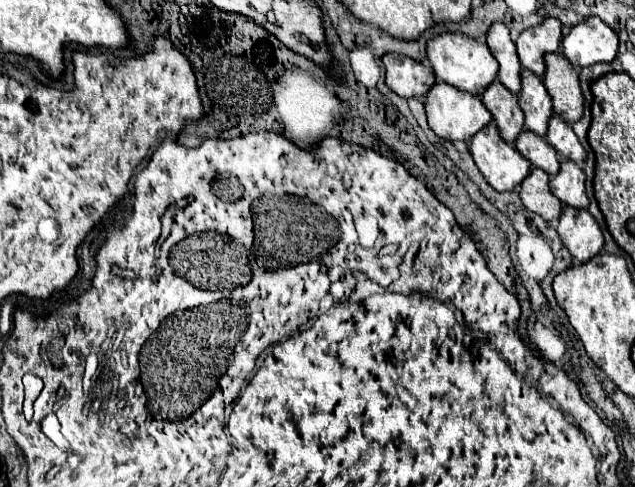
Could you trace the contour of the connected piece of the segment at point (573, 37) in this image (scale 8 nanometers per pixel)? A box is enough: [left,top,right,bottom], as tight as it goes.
[561,17,619,67]

